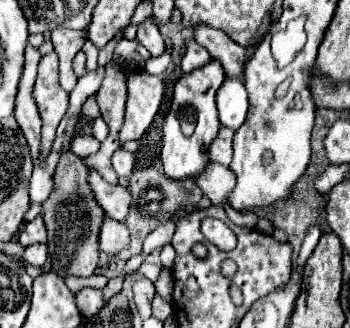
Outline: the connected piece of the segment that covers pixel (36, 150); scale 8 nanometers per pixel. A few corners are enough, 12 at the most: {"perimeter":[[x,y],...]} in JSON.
{"perimeter":[[26,46],[16,120],[32,160],[40,156],[40,114],[32,98],[40,52]]}

